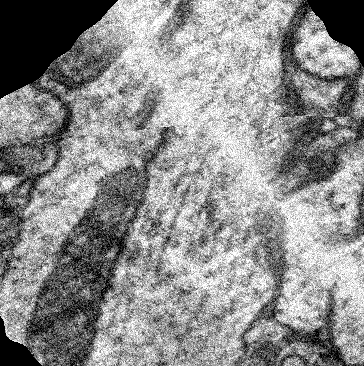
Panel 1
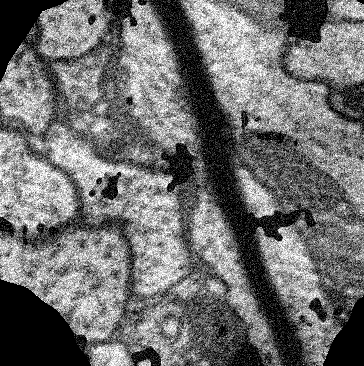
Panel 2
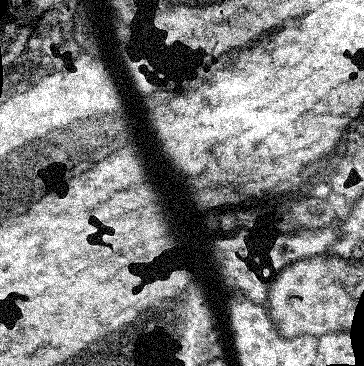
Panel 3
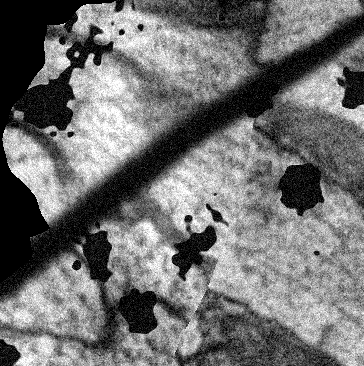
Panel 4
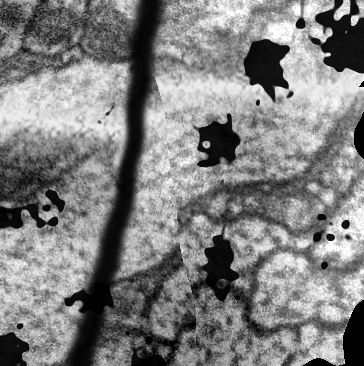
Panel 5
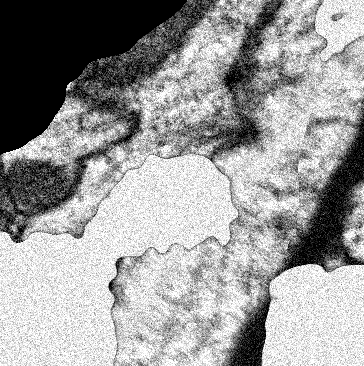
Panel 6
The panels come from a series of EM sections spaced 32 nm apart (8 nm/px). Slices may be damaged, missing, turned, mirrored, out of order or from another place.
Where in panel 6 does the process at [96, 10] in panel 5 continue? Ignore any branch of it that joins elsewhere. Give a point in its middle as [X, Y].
[40, 168]

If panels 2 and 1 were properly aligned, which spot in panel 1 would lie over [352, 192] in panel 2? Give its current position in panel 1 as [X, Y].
[54, 249]

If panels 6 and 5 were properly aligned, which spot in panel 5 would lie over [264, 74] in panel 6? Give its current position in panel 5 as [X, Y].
[289, 28]

